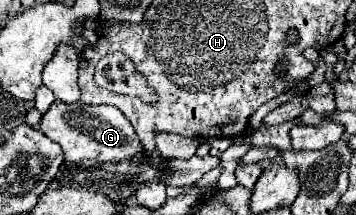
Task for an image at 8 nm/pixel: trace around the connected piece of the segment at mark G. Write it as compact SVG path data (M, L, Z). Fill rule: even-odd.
M55 101L49 111L43 115L39 129L61 145L65 153L65 161L79 159L97 159L97 161L135 161L151 163L151 155L145 153L143 145L139 145L139 137L135 137L135 129L125 119L125 115L111 105L85 105L81 101L69 105L63 101Z

